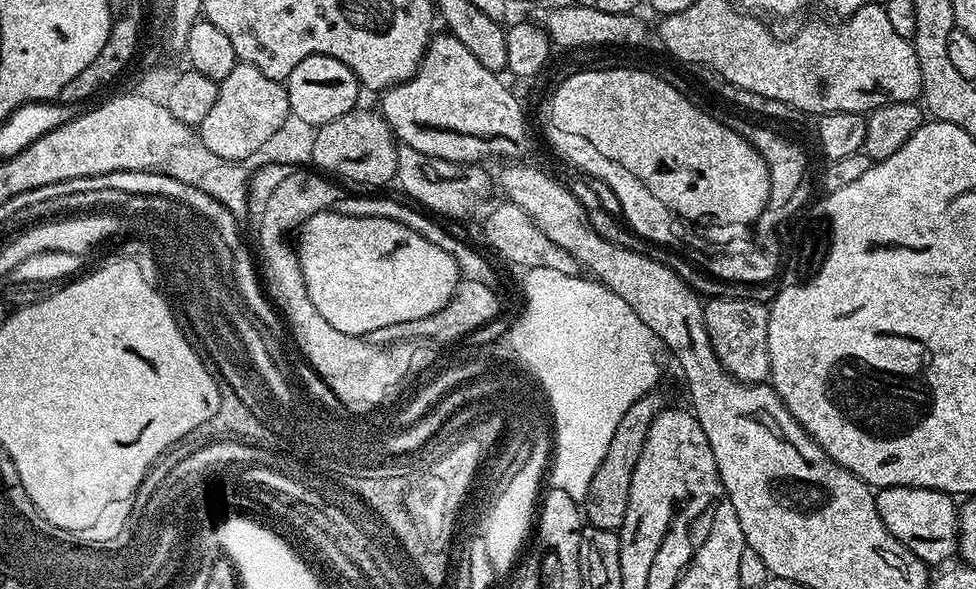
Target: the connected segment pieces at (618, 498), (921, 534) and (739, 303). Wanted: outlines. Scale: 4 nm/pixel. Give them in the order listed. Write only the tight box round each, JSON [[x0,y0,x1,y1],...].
[[582,390,666,532],[875,486,960,566],[704,296,770,384]]

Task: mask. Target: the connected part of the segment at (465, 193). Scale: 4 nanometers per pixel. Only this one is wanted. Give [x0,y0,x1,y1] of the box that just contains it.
[394,144,494,220]

